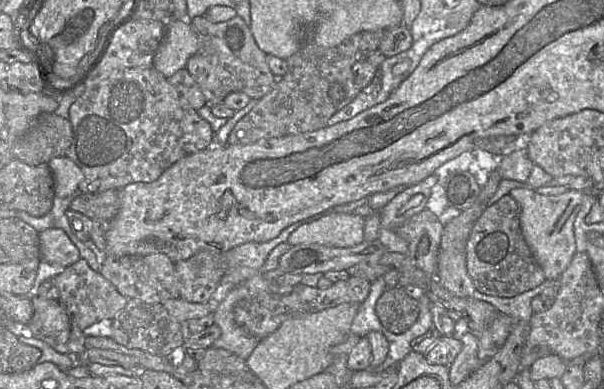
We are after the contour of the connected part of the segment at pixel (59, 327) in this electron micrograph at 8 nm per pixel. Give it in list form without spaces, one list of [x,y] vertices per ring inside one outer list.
[[[54,279],[44,281],[32,295],[31,302],[33,306],[33,315],[28,326],[33,337],[44,341],[59,353],[69,354],[71,324],[63,304],[57,298]]]

